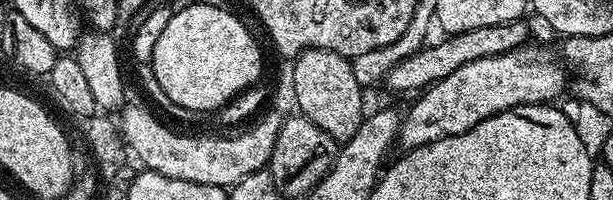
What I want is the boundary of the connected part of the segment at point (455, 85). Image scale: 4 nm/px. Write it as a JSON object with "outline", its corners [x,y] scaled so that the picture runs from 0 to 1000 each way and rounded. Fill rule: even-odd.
{"outline":[[[852,230],[819,280],[762,310],[742,370],[729,370],[729,390],[700,425],[675,495],[682,500],[669,530],[667,565],[659,565],[651,665],[656,745],[682,740],[716,690],[755,670],[809,560],[825,560],[850,520],[902,520],[920,440],[923,455],[923,345],[907,275],[902,285],[889,240],[869,235]]]}

